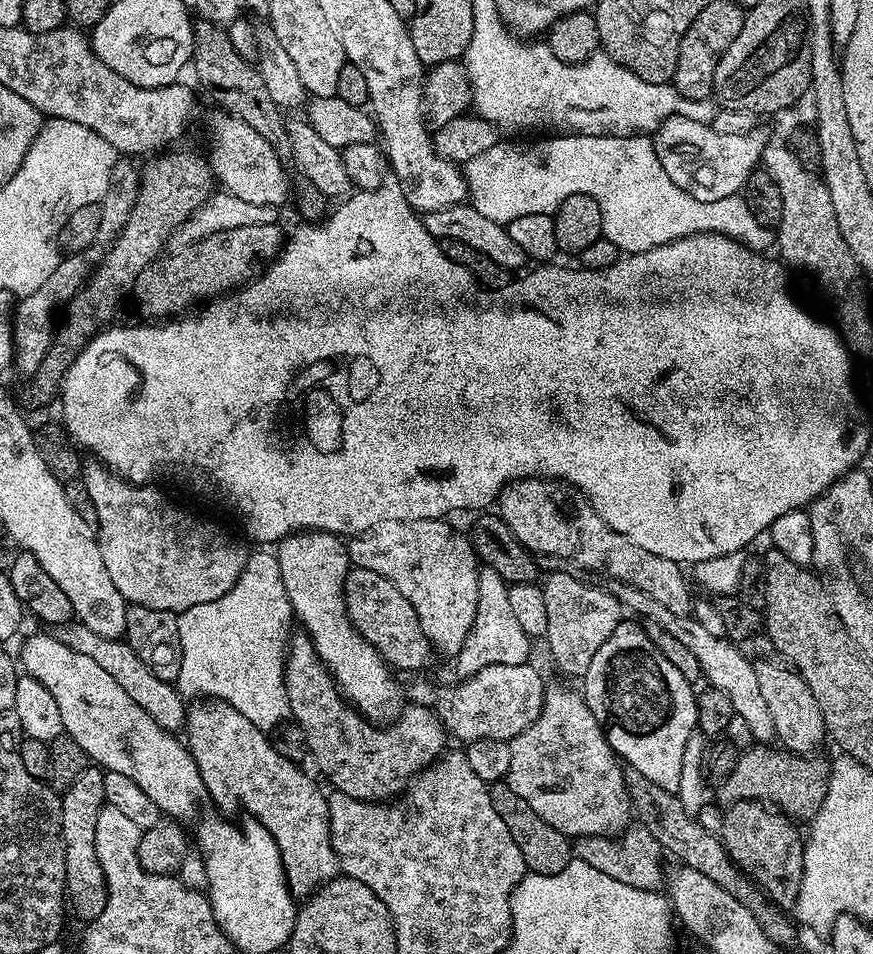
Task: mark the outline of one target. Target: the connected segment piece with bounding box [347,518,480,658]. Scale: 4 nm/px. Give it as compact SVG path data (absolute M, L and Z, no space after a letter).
M441 518L438 520L395 520L389 524L380 524L376 528L371 528L368 532L361 532L359 536L353 536L347 541L348 558L355 567L365 568L366 570L374 570L374 574L385 576L387 580L392 581L392 585L399 590L400 593L409 600L410 605L413 606L417 612L418 622L421 624L422 632L429 640L433 649L437 653L448 656L448 658L455 658L458 650L462 650L462 642L466 642L466 634L470 634L470 626L474 626L474 614L478 606L478 561L476 554L472 550L471 539L467 535L464 536L460 532L455 532L454 529L448 525L447 519Z

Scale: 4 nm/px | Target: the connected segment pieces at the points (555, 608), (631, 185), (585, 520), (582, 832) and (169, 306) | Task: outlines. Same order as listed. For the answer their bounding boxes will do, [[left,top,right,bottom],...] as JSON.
[[542,572,622,678],[463,134,774,254],[498,476,693,616],[506,683,633,838],[134,223,282,318]]

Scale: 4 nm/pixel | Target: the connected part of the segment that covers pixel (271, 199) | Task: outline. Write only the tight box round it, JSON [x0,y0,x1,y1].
[210,114,290,206]

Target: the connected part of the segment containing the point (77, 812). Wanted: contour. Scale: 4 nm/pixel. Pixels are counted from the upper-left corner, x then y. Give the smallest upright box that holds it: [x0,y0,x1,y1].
[60,766,108,922]

